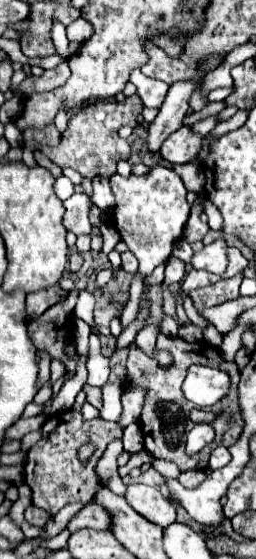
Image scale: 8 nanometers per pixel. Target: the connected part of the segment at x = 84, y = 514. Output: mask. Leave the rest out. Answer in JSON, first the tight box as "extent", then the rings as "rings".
{"extent":[67,503,111,533],"rings":[[[89,503],[87,507],[83,507],[79,511],[79,515],[75,515],[71,519],[71,523],[67,525],[67,529],[71,533],[75,533],[77,529],[103,529],[103,531],[111,531],[111,517],[105,509]]]}

